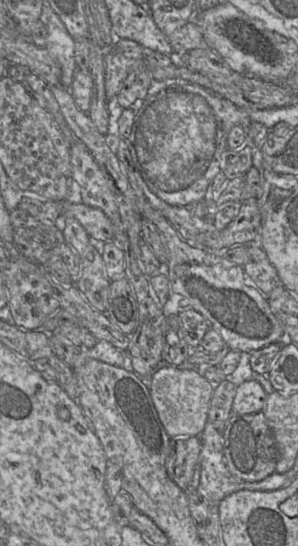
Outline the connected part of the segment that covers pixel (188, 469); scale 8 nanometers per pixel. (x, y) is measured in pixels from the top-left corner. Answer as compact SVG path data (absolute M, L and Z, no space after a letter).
M181 435L170 439L169 454L165 462L167 475L186 492L198 463L201 447L200 436Z

